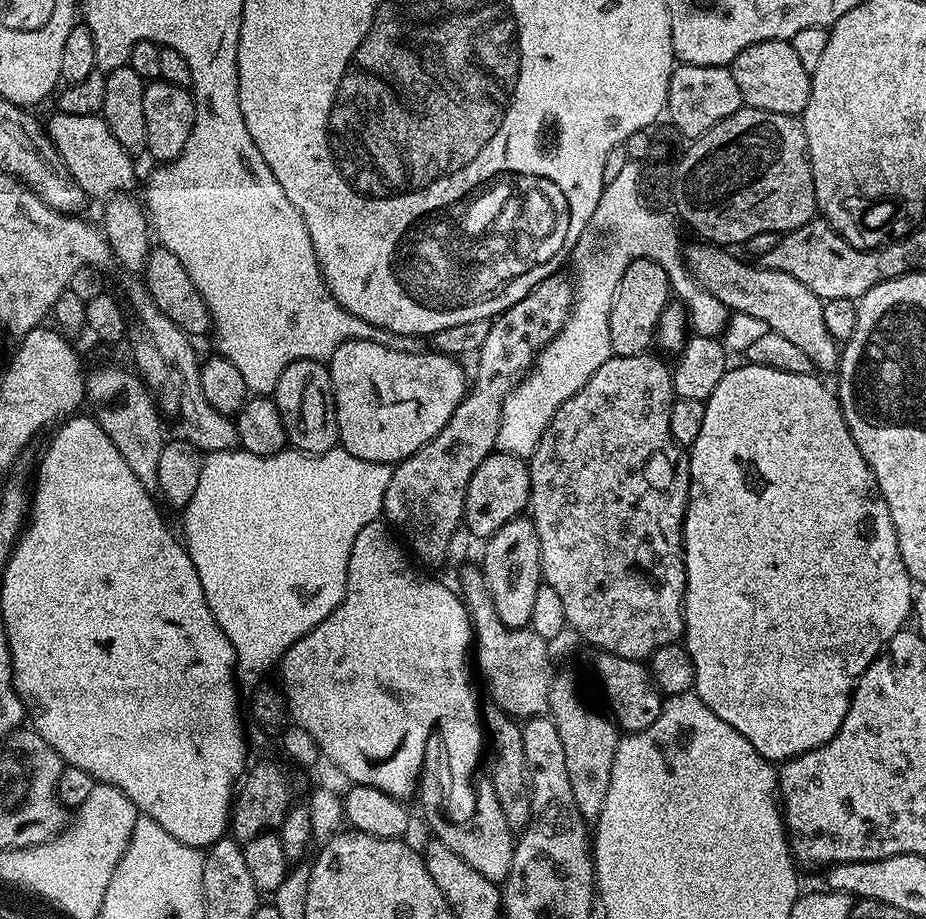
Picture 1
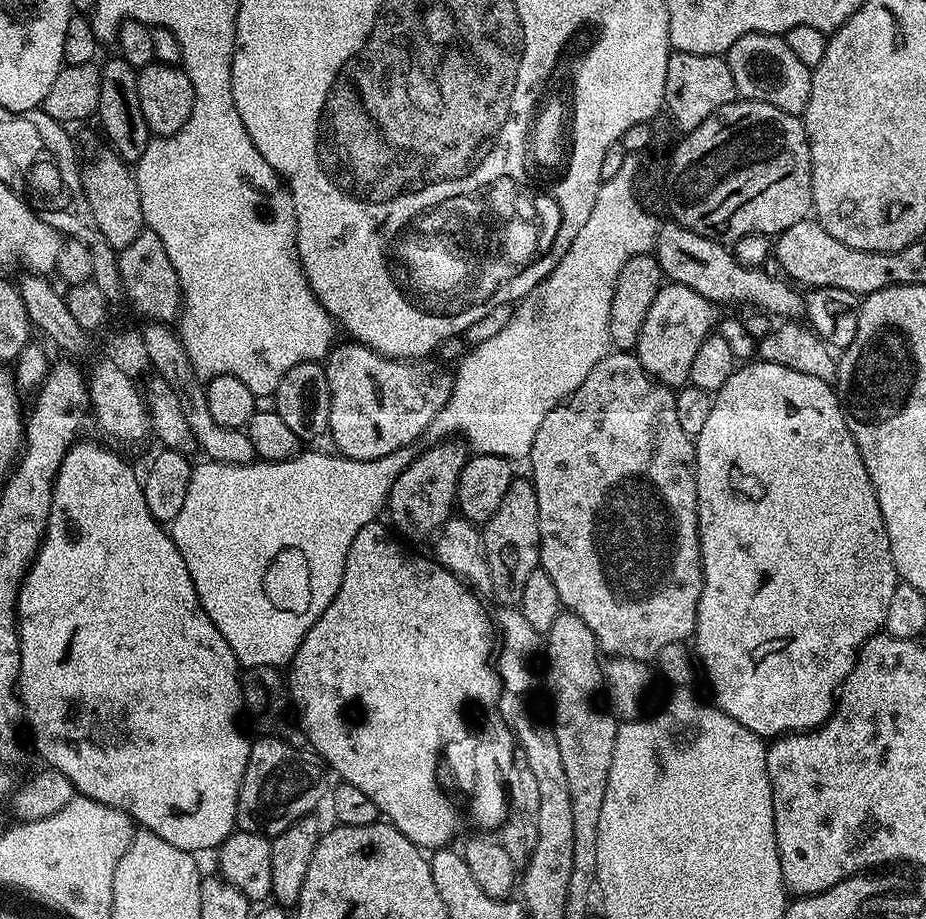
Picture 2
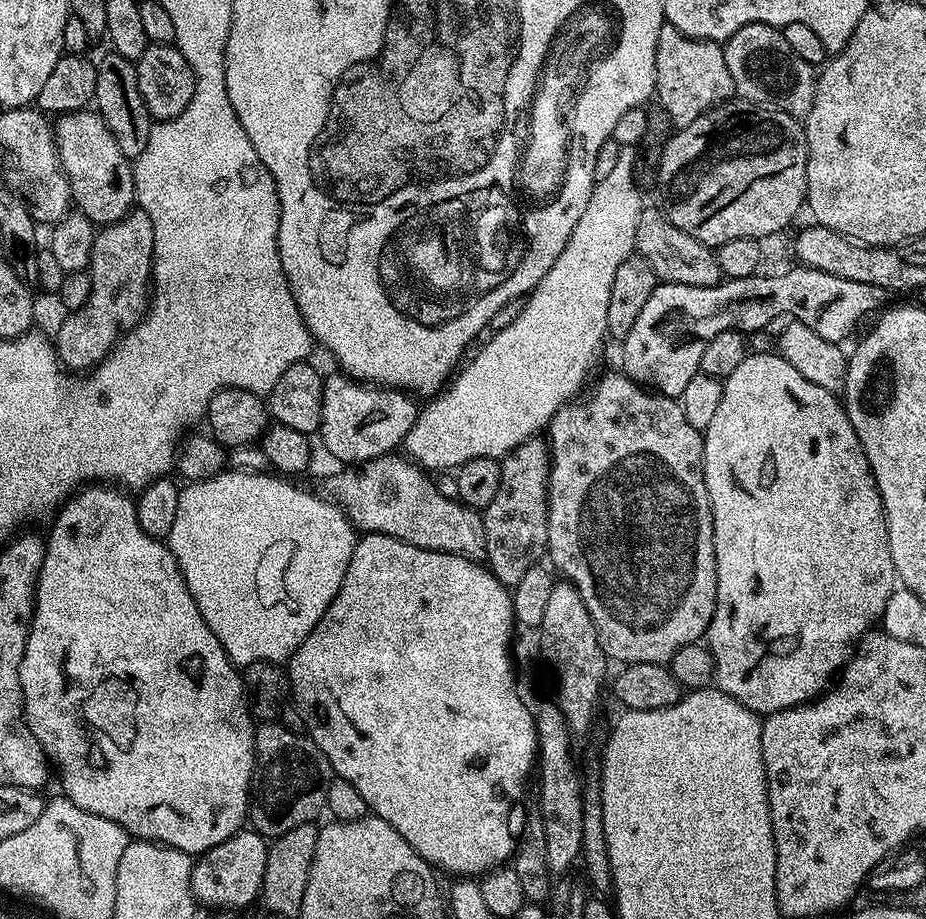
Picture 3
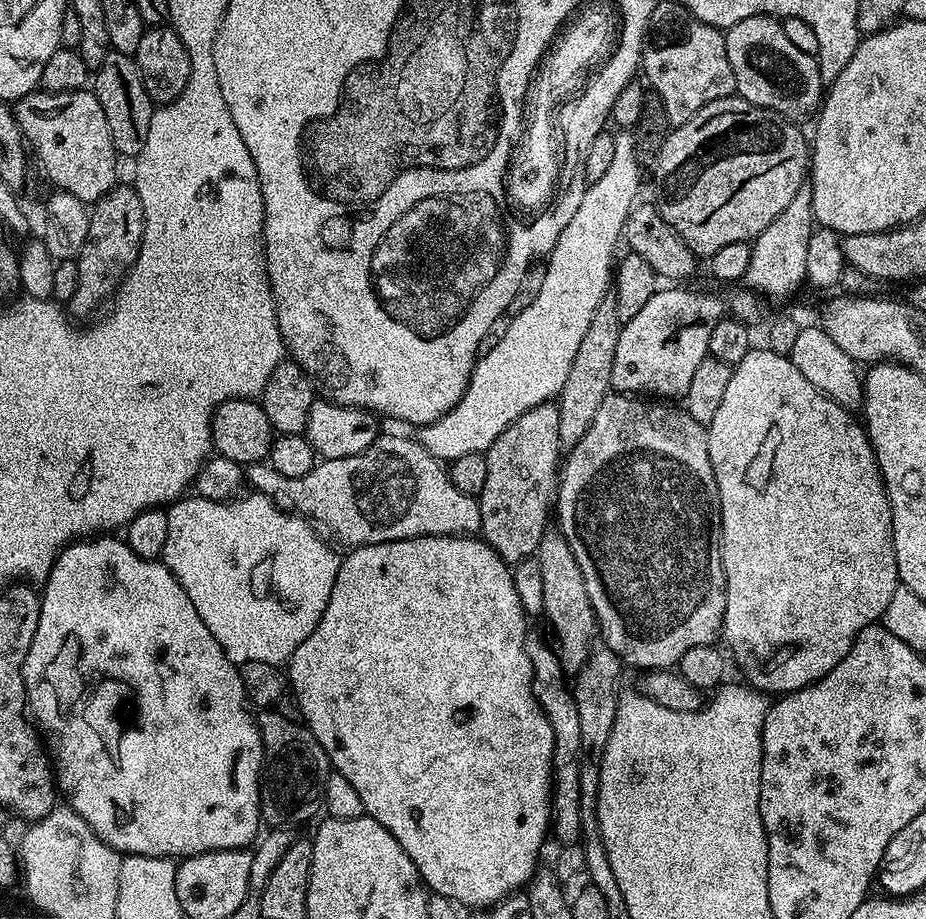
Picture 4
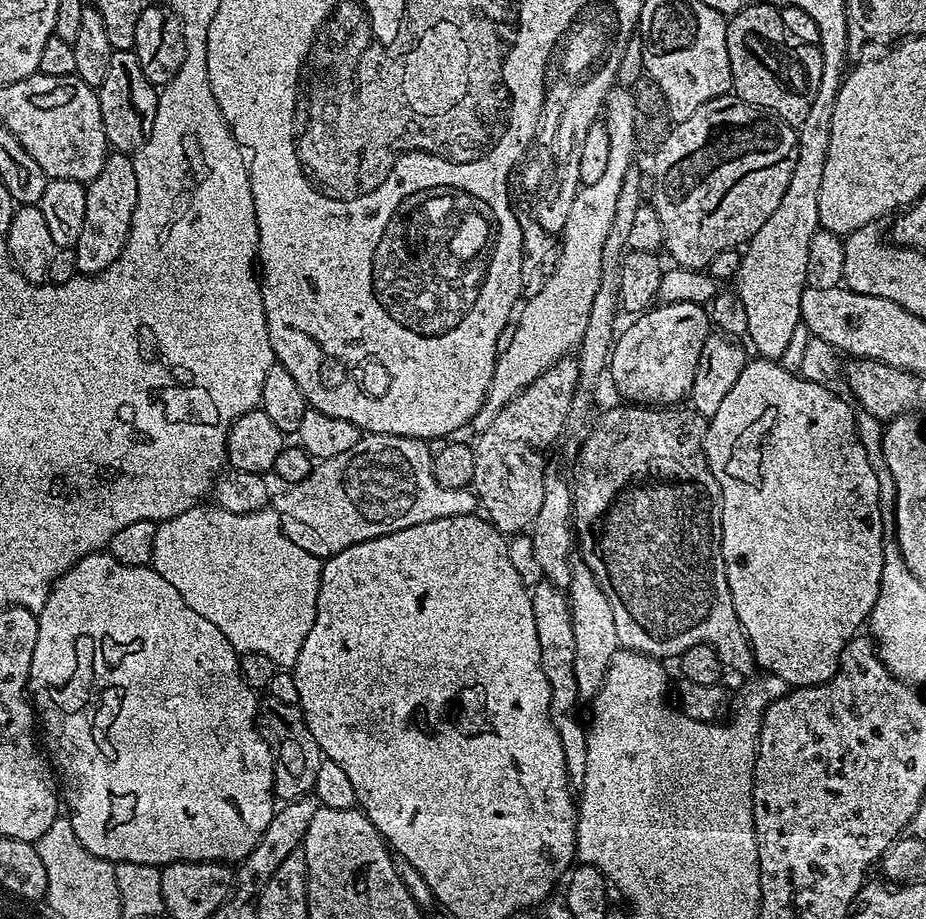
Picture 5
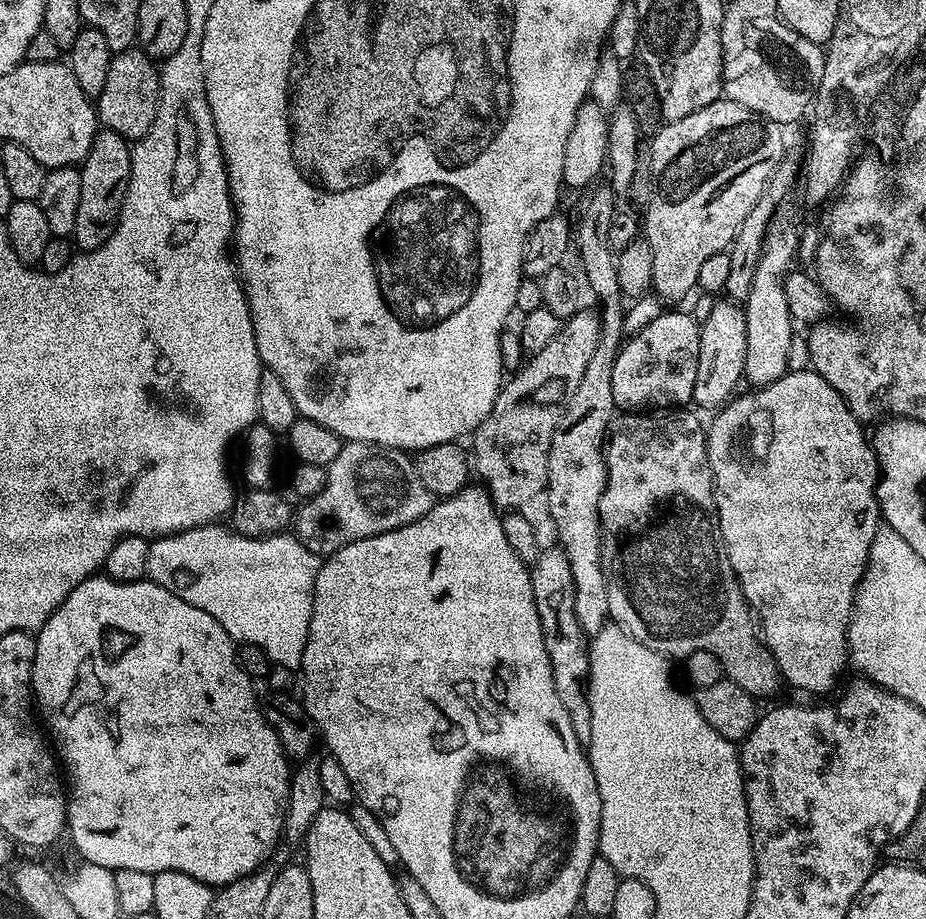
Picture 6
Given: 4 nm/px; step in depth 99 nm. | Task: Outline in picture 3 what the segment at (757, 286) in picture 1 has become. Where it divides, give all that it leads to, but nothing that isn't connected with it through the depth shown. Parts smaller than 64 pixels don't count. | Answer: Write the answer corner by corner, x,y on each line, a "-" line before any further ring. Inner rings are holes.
646,210
638,219
635,251
650,262
657,281
666,284
714,286
722,279
715,251
698,242
698,238
690,238
686,230
678,230
678,226
662,218
658,210

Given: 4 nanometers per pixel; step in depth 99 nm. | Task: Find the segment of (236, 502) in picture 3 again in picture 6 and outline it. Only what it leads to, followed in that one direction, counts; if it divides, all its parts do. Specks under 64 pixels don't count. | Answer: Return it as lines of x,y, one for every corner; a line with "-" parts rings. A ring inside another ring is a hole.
220,522
204,524
201,528
191,528
185,532
174,532
170,536
155,537
148,546
147,579
153,580
156,584
161,584
163,588
174,594
178,594
178,598
182,598
182,602
190,602
190,606
198,606
198,610
206,610
206,614
210,614
210,618
214,618
218,622
218,626
222,626
222,630
226,630
226,634
231,636
233,641
239,642
241,645
253,644
264,649
265,656
272,664
281,664
293,670
299,669
304,647
308,641
310,618
312,617
312,591
322,563
321,557
310,551
303,540
292,534
273,534
266,537
243,536
242,533
233,530
231,527
228,527
228,529
223,528
224,526

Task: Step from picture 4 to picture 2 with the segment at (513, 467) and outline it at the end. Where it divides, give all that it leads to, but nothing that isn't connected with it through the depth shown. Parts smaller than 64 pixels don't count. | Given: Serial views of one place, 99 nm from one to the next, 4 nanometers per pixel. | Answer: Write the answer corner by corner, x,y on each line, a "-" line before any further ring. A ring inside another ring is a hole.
513,479
502,506
483,525
486,558
490,562
492,575
492,596
500,606
519,605
522,598
522,586
526,578
537,568
540,562
540,527
538,526
538,494
531,479

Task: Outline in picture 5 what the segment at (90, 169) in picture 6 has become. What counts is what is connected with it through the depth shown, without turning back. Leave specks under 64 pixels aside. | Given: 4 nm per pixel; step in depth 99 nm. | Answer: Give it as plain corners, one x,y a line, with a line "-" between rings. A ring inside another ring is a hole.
109,151
98,178
88,181
86,194
86,218
82,218
82,234
76,243
76,271
86,276
95,276
106,270
110,262
118,258
128,241
134,218
134,206
138,202
138,174
134,174
131,155

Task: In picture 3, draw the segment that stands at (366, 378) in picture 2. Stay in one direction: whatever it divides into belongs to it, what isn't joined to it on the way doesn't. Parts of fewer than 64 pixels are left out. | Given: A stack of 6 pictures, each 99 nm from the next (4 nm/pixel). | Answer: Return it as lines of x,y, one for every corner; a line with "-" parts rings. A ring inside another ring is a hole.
347,374
340,376
328,376
324,381
324,393
322,394
322,418
318,429
318,437
324,443
324,448
336,460
345,460
348,466
364,463
365,460
373,460
379,456
387,456
395,453
401,447
416,421
418,404
411,400
411,395
403,391
387,386
369,386
359,380
352,379

